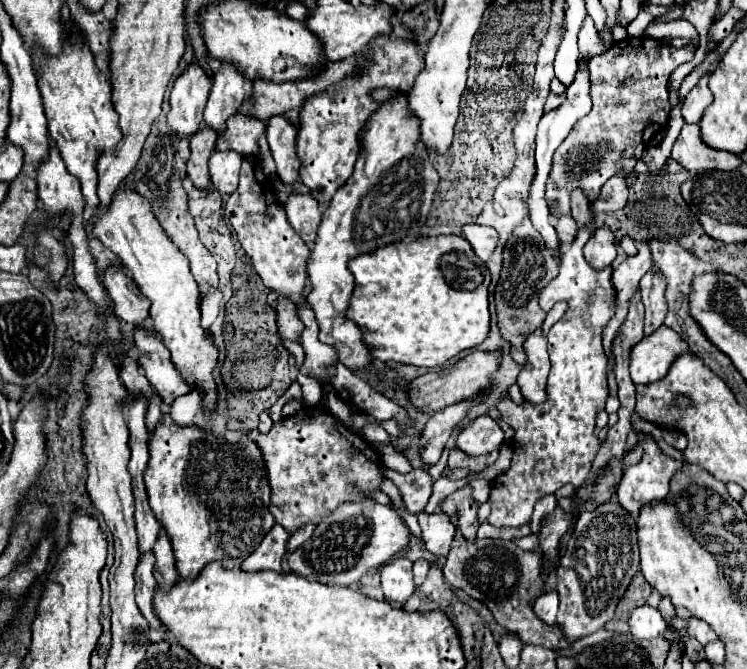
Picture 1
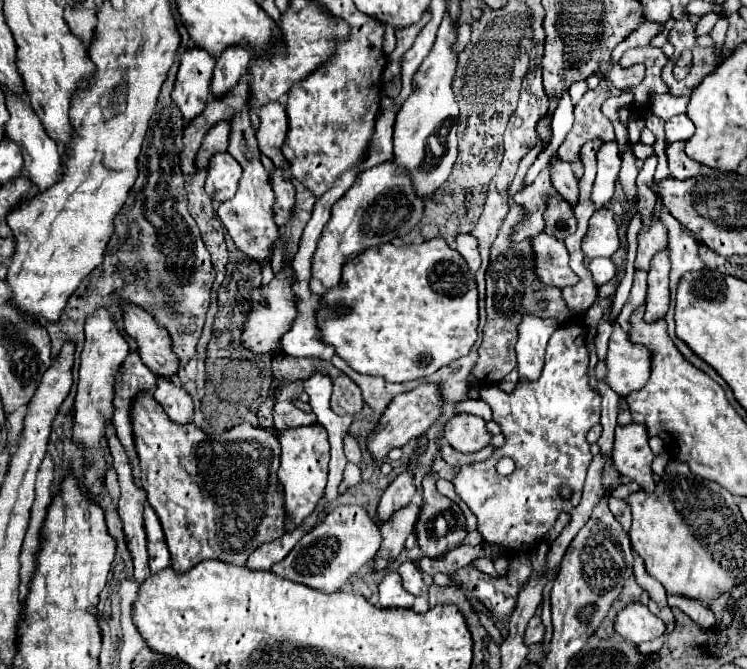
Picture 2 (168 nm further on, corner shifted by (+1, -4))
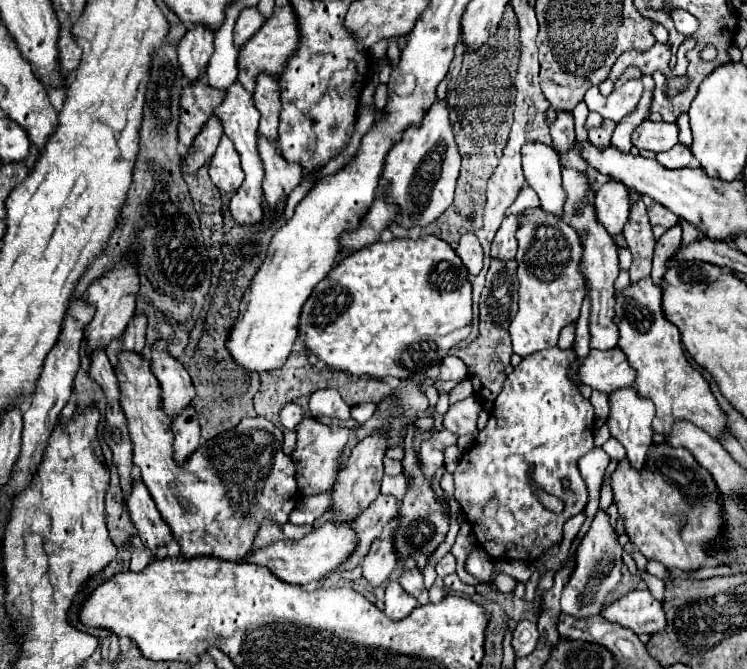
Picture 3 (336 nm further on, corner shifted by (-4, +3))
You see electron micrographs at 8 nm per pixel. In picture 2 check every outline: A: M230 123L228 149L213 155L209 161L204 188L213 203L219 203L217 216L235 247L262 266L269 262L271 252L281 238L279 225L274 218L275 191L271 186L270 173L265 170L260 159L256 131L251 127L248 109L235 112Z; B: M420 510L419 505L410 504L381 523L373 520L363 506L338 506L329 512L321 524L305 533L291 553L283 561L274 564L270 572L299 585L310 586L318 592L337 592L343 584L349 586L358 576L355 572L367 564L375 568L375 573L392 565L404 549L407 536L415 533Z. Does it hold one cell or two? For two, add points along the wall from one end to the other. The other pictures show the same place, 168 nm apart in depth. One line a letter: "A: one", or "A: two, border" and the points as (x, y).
A: two, border (226, 150), (241, 167), (241, 174), (234, 194), (219, 204)
B: two, border (381, 523), (379, 525), (381, 543), (372, 566)

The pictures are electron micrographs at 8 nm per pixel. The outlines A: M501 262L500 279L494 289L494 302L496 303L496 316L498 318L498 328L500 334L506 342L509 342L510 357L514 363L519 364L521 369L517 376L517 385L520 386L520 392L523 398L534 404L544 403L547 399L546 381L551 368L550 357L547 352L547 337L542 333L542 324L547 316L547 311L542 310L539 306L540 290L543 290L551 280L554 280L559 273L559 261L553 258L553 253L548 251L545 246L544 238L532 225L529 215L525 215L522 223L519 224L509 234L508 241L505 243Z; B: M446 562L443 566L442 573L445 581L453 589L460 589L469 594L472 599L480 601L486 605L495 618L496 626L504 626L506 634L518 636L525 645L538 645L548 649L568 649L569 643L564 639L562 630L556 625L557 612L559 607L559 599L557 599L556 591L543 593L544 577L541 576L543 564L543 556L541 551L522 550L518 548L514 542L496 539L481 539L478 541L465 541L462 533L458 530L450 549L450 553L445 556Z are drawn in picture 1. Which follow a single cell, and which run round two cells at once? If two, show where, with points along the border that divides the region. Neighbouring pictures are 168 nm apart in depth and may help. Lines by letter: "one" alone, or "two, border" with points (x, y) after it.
A: two, border (540, 328), (534, 329), (523, 341), (522, 349), (525, 358), (521, 367)
B: two, border (542, 592), (533, 602), (533, 613), (545, 624), (555, 625)

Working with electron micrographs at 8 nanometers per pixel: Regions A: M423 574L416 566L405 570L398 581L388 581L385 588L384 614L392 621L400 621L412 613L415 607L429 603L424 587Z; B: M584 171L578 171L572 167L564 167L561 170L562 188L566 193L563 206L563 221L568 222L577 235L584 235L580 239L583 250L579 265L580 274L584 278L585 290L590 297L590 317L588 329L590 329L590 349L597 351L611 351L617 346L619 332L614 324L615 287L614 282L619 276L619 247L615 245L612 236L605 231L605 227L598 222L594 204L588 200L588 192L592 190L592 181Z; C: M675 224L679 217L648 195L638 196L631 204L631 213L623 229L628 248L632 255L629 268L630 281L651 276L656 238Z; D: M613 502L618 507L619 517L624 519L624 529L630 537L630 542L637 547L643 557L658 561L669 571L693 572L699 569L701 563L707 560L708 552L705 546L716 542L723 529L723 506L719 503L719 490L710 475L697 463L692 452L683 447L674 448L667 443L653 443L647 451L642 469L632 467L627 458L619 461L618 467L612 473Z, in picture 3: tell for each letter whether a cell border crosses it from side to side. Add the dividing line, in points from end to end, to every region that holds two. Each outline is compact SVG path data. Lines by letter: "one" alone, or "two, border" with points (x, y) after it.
A: two, border (396, 582), (408, 592), (419, 603)
B: one
C: two, border (642, 196), (652, 234), (655, 238)
D: one

